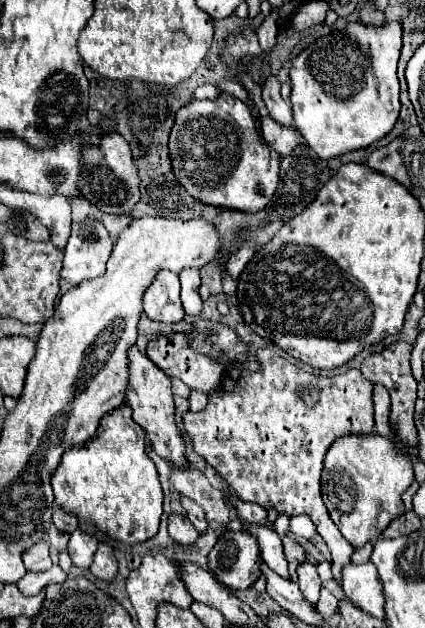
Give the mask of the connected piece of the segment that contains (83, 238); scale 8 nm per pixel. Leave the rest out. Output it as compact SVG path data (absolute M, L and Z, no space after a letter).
M87 216L75 220L65 248L61 278L77 286L83 280L93 280L105 274L105 264L111 256L111 250L113 240L97 218Z

